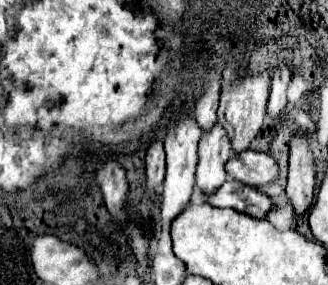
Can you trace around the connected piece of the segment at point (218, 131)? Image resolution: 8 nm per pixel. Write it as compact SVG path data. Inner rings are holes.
M214 123L214 129L204 131L200 139L200 149L198 149L198 167L196 167L196 187L202 193L214 193L224 181L226 181L226 171L224 163L232 157L232 145L230 139L226 137L226 131L222 125Z

